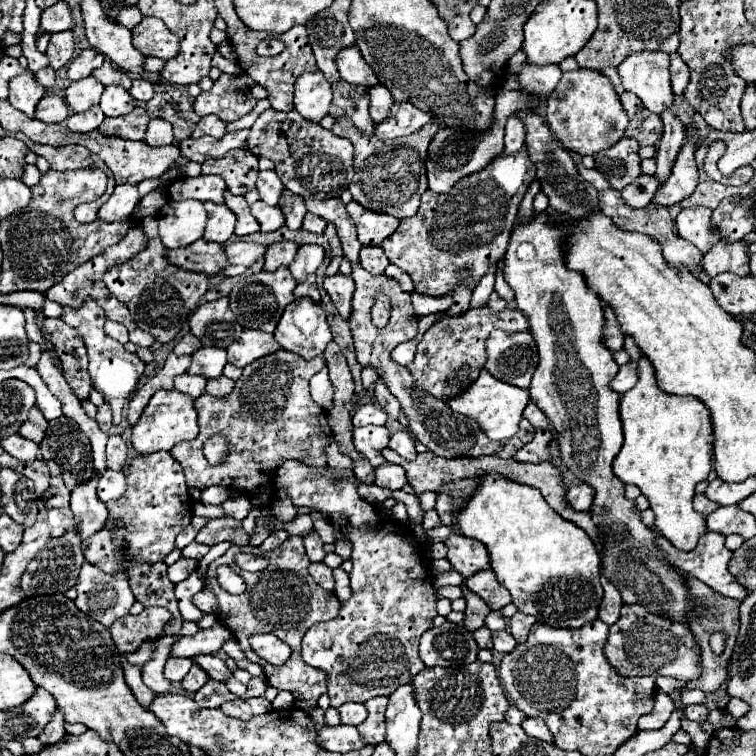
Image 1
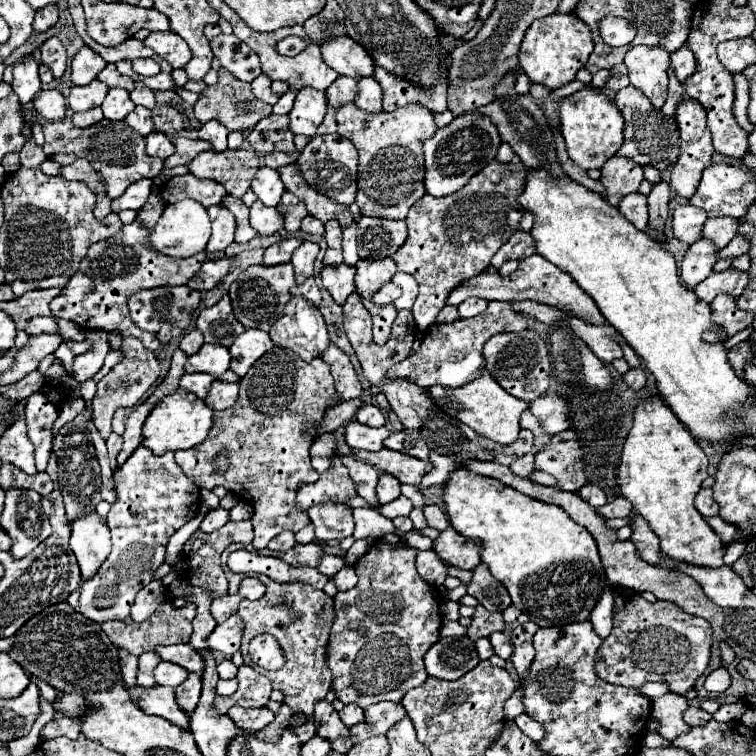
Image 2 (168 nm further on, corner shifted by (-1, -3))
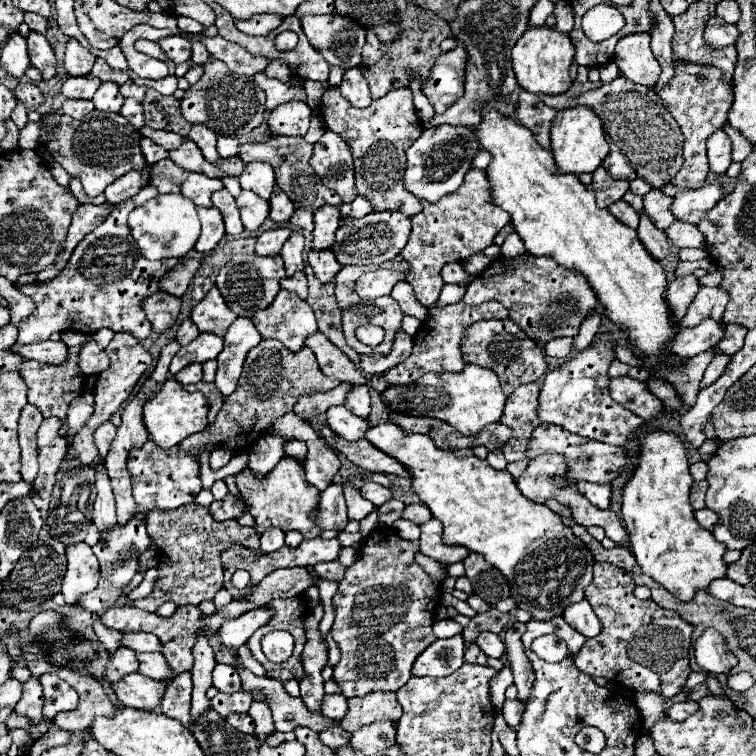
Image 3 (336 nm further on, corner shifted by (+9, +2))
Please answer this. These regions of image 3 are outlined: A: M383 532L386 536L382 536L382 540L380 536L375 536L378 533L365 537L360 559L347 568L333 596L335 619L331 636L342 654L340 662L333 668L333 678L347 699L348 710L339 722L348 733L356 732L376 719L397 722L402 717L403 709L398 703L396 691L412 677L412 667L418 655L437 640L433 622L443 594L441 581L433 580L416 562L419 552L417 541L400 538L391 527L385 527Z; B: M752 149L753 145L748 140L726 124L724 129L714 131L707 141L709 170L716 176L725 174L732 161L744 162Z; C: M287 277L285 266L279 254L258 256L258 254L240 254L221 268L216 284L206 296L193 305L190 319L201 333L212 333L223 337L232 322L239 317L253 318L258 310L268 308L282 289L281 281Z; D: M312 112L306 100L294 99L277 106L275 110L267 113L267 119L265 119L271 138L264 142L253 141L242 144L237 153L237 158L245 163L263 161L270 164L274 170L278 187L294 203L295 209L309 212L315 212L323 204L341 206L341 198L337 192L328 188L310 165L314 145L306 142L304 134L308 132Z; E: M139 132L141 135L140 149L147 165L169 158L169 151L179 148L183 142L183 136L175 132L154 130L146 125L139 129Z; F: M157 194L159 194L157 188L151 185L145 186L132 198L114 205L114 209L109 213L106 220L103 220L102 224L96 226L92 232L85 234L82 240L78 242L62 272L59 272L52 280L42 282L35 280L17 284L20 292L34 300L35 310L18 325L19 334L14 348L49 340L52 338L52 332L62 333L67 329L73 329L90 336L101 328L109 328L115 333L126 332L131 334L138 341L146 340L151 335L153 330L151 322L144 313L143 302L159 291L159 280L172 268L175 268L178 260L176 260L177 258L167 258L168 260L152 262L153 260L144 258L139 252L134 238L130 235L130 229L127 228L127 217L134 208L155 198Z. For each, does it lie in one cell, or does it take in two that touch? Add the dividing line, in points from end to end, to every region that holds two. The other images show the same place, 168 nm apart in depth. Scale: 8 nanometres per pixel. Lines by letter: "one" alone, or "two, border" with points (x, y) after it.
A: two, border (395, 692), (376, 689), (363, 695), (346, 698)
B: two, border (723, 129), (731, 142), (730, 158), (732, 160)
C: two, border (215, 284), (225, 303), (239, 316)
D: two, border (271, 136), (297, 135), (303, 137)
E: two, border (141, 137), (149, 137), (168, 151)
F: one

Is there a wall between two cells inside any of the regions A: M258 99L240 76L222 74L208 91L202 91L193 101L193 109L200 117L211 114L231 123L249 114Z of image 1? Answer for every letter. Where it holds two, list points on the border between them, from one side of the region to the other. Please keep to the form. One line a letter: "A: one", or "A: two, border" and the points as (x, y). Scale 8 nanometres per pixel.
A: one

